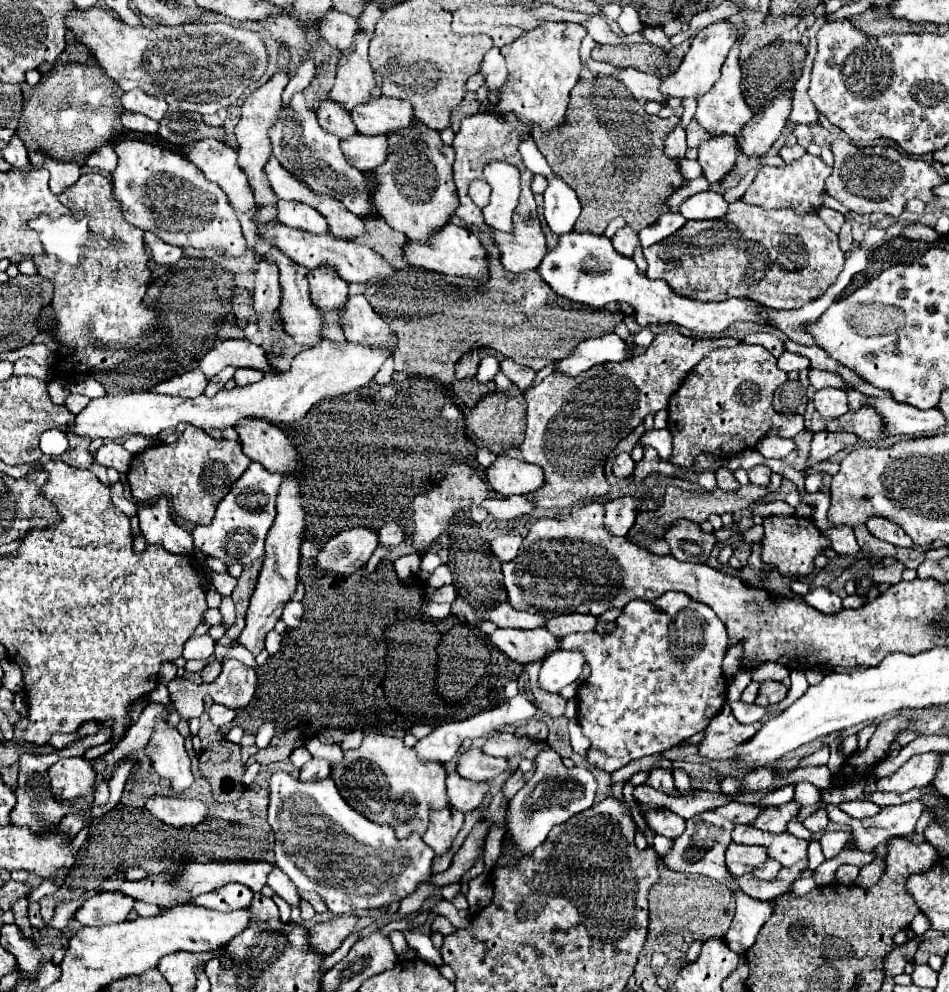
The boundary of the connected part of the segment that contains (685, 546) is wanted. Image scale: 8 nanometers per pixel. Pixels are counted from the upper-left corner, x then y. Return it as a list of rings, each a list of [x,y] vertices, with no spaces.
[[[685,518],[677,522],[677,526],[669,526],[669,530],[663,530],[663,540],[669,544],[671,554],[677,560],[699,564],[707,562],[715,546],[713,534],[705,534],[699,524],[685,522]]]

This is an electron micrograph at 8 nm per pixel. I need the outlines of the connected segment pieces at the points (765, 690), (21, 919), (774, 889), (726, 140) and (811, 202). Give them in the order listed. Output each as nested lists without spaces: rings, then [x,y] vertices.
[[[765,680],[759,688],[759,694],[757,694],[757,700],[755,704],[759,706],[769,706],[769,704],[775,704],[775,702],[781,702],[787,694],[787,686],[783,682],[773,682],[773,680]]]
[[[27,898],[15,902],[15,904],[11,906],[11,910],[13,910],[13,914],[15,914],[15,924],[17,924],[17,926],[21,928],[21,932],[29,938],[33,932],[31,932],[31,924],[29,924],[29,920],[27,920]]]
[[[807,860],[791,866],[791,868],[783,868],[775,880],[759,880],[753,874],[745,874],[745,876],[735,876],[735,884],[741,888],[741,892],[759,898],[759,900],[773,900],[785,892],[791,890],[791,884],[799,878],[799,872],[807,868]]]
[[[729,134],[709,138],[699,146],[699,164],[709,182],[719,182],[737,160],[737,142]]]
[[[805,154],[795,162],[783,168],[763,166],[755,176],[753,184],[743,194],[745,202],[763,206],[763,208],[795,208],[797,212],[817,212],[821,208],[821,194],[825,192],[825,178],[831,174],[831,168],[821,162],[821,158],[813,154]]]

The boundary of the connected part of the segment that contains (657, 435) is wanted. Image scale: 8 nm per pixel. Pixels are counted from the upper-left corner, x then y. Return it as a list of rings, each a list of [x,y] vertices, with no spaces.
[[[651,430],[651,432],[645,432],[645,434],[641,436],[641,442],[653,446],[663,460],[669,460],[669,454],[671,454],[671,450],[673,450],[669,430]]]

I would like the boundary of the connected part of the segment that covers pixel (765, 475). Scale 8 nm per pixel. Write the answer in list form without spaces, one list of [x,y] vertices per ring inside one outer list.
[[[755,466],[755,468],[747,470],[747,472],[749,472],[749,480],[753,484],[769,484],[769,478],[771,478],[769,466]]]

